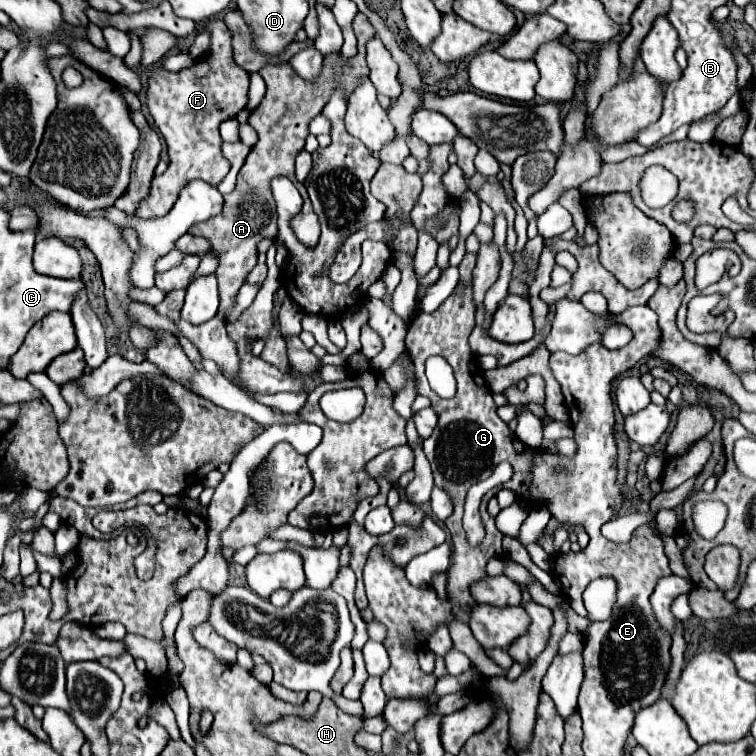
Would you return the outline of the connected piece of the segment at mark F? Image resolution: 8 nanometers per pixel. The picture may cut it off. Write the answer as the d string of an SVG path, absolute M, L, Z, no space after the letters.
M217 18L207 22L205 28L211 30L211 50L209 56L199 60L197 66L179 72L169 72L163 68L151 70L147 82L147 106L155 120L155 126L167 142L169 168L161 176L153 178L149 198L143 200L143 204L135 212L135 216L139 218L165 216L173 208L179 190L189 180L199 178L209 182L211 186L217 186L229 172L229 164L221 154L219 124L223 120L235 118L237 112L245 108L249 74L233 60L231 32L227 32L227 24Z

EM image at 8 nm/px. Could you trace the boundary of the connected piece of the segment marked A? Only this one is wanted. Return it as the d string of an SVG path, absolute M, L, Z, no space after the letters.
M359 14L353 26L355 36L359 40L359 54L346 61L341 60L338 54L340 52L325 57L321 75L315 83L303 80L289 63L267 64L259 70L267 84L267 94L261 100L261 104L255 110L251 110L251 116L247 120L259 132L259 142L251 148L243 168L239 170L235 190L225 196L225 206L221 214L191 228L193 236L203 236L211 242L213 252L221 260L215 272L221 288L219 310L233 306L237 290L257 264L257 244L263 238L277 236L277 212L275 200L271 196L271 180L275 176L287 176L289 180L295 180L295 158L305 146L309 122L323 110L335 89L339 87L343 91L343 96L347 96L349 100L349 94L359 86L359 80L369 76L369 68L365 62L365 44L375 36L375 28L369 24L365 14Z

